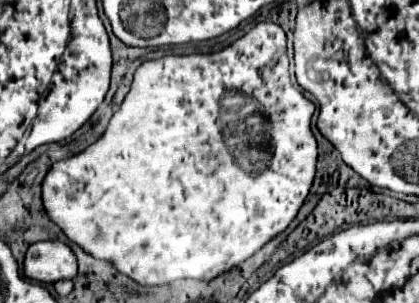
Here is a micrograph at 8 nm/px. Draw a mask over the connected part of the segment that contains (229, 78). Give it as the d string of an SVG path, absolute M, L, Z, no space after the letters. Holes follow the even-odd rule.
M259 22L245 36L237 38L233 44L229 44L227 48L213 52L213 54L163 56L163 58L155 58L155 60L143 60L143 64L137 68L137 72L133 76L133 84L131 84L129 94L125 96L119 110L113 114L109 128L103 132L103 136L97 142L93 142L89 148L85 148L83 152L67 158L67 160L55 162L49 168L49 172L43 180L43 194L41 194L45 212L49 214L49 218L65 232L65 236L71 242L79 244L87 254L91 254L97 260L111 262L117 272L129 276L131 280L135 280L141 286L163 286L163 284L171 284L173 280L181 280L181 278L213 280L213 278L237 268L247 258L251 258L269 240L273 240L279 232L283 232L293 222L293 218L297 216L299 208L303 206L303 202L309 194L309 188L313 184L313 178L315 178L317 140L309 128L315 106L297 88L293 88L293 84L289 80L289 72L287 72L289 60L287 60L285 46L287 46L287 36L279 24ZM247 100L251 100L251 108L245 110L247 120L239 122L233 116L227 122L227 112L237 112L237 108L245 108L245 104L249 104Z

